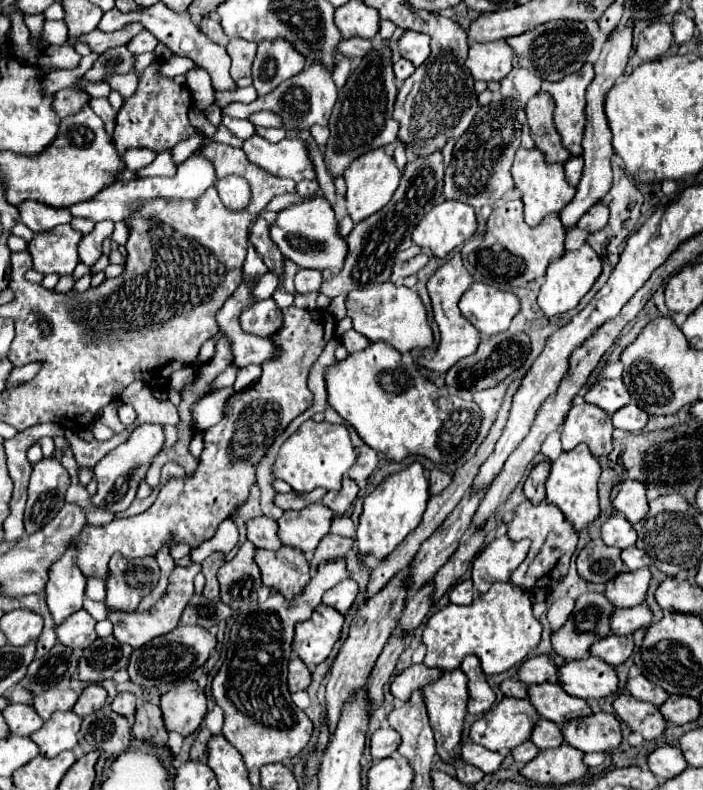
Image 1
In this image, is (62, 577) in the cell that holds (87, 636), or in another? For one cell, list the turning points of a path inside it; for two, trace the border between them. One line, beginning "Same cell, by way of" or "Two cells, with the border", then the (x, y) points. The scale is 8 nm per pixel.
Two cells, with the border (55, 625), (61, 624), (62, 622), (64, 622), (66, 618), (69, 618), (72, 614), (75, 614), (78, 610), (83, 609)

